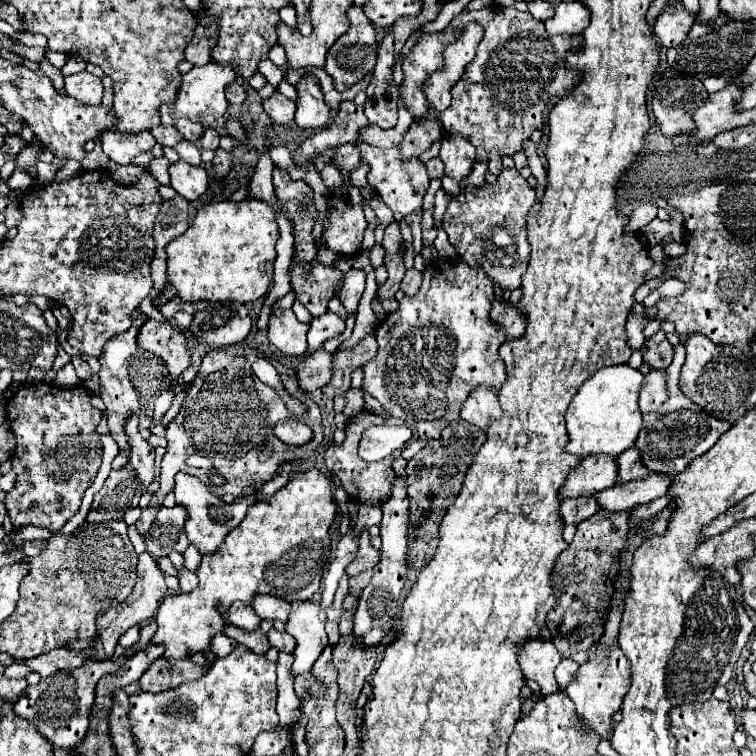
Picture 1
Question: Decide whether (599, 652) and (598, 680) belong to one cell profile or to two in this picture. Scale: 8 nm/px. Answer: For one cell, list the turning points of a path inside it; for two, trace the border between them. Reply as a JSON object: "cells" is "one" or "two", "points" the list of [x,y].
{"cells":"one","points":[[593,667]]}

